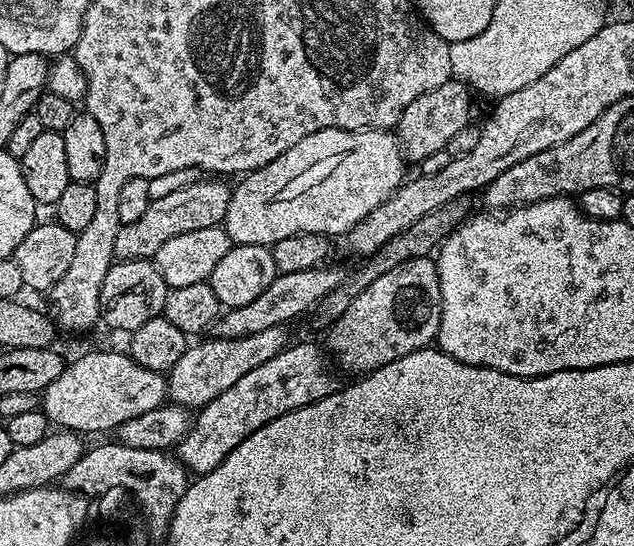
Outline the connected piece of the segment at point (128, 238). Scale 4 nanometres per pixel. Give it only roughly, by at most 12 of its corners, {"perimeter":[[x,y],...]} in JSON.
{"perimeter":[[208,176],[119,225],[114,257],[150,260],[172,236],[222,226],[231,187]]}

